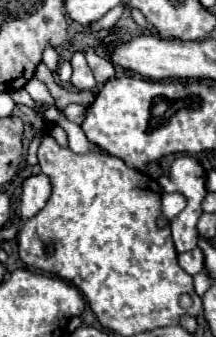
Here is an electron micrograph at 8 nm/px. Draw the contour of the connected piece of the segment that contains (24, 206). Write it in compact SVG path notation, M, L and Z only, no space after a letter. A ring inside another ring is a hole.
M41 173L41 175L27 177L23 183L23 195L21 195L21 205L19 205L21 219L27 221L33 215L37 215L45 207L49 195L51 195L51 183L47 175Z

